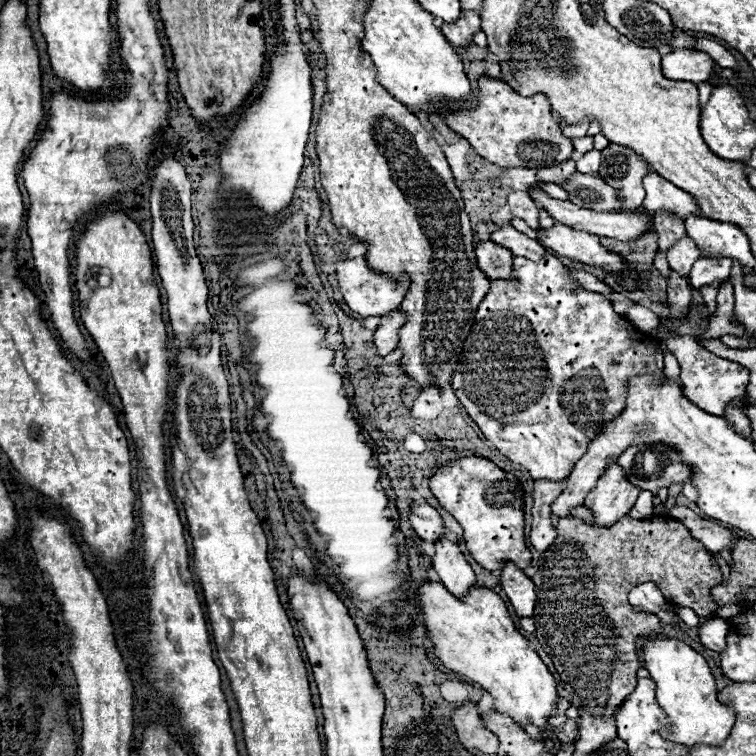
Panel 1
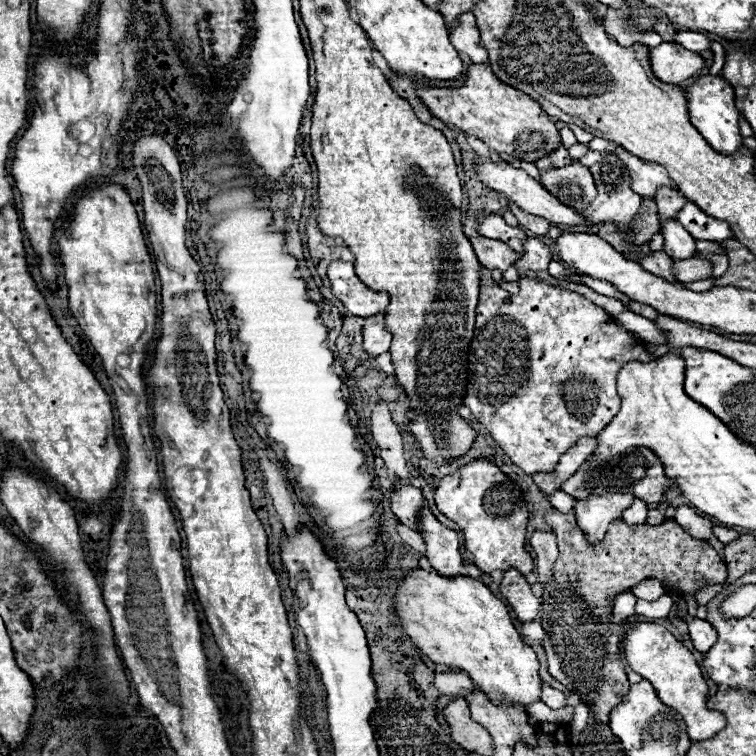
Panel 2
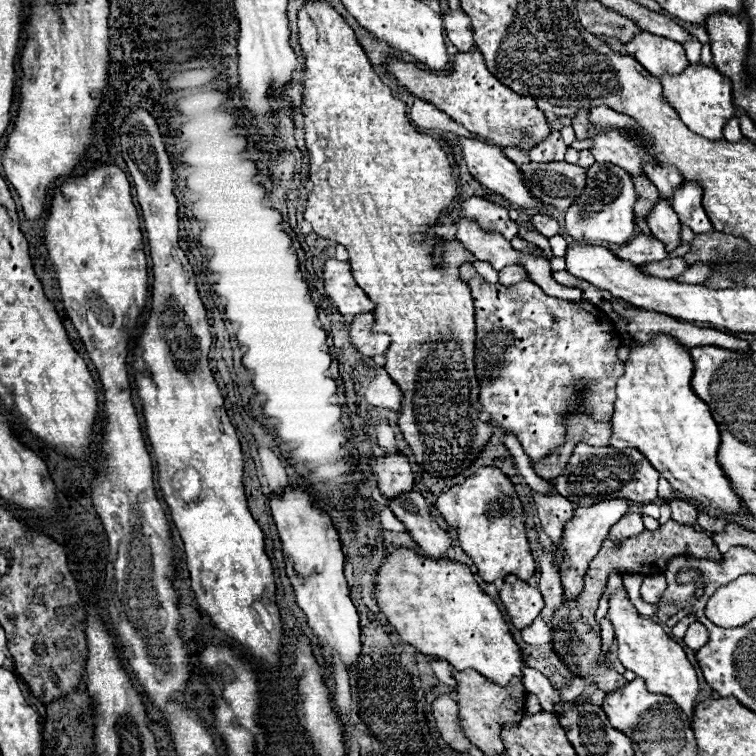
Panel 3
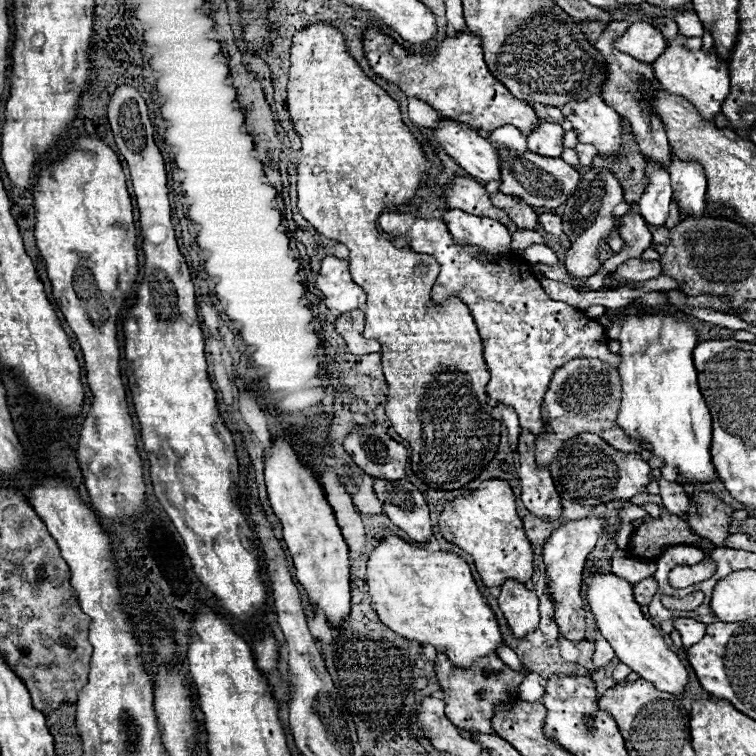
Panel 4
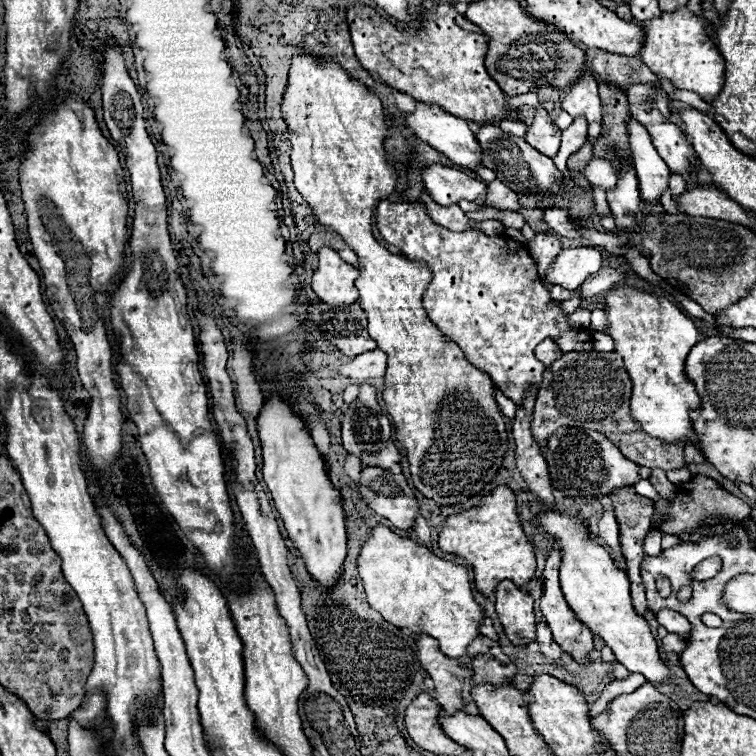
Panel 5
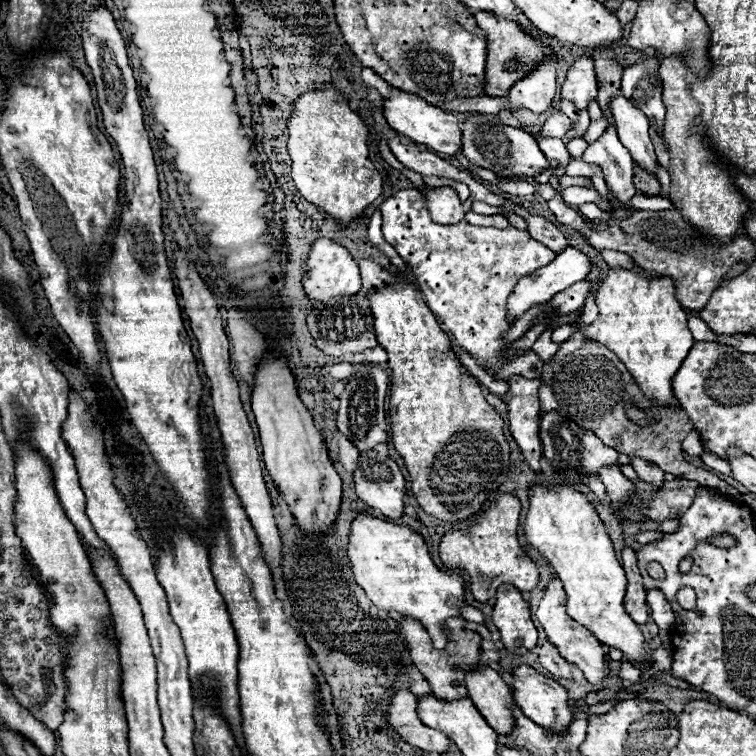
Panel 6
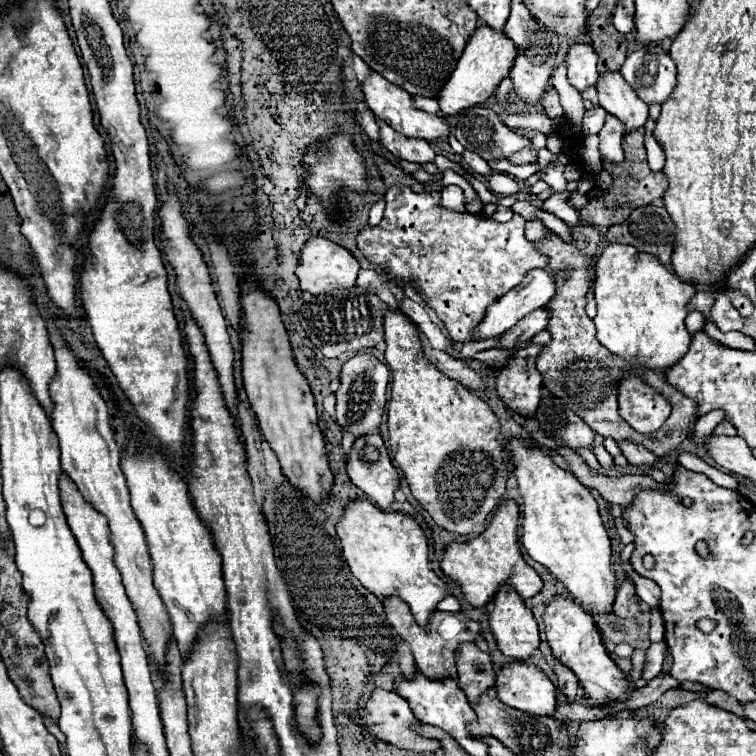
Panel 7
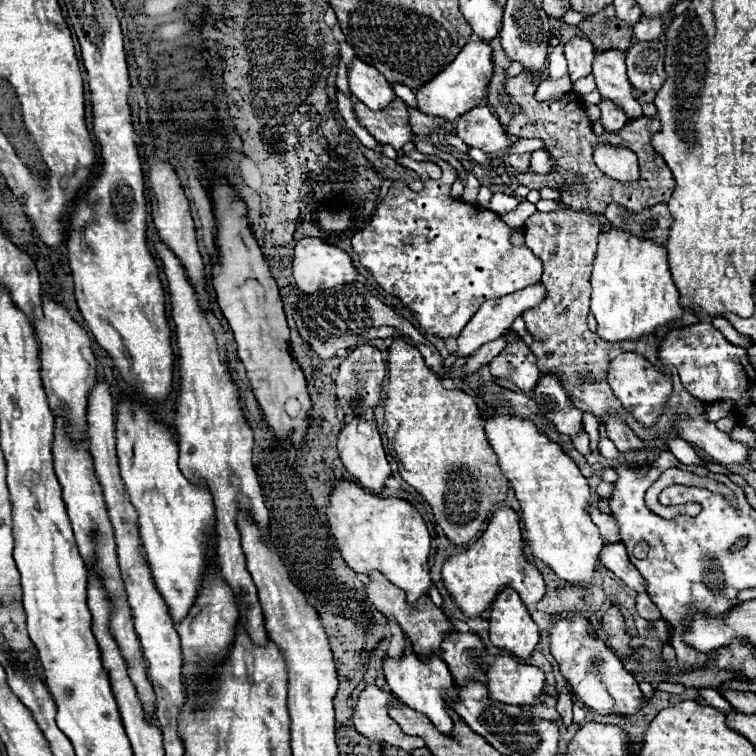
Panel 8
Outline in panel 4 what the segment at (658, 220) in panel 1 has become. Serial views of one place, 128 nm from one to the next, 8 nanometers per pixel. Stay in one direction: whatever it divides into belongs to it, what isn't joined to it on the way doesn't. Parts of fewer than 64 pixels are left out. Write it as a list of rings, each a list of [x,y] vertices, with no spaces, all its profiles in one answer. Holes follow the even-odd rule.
[[[616,20],[612,22],[596,40],[596,49],[604,54],[606,58],[606,68],[608,68],[608,78],[604,82],[604,88],[602,88],[602,98],[606,100],[606,104],[610,104],[622,118],[626,118],[632,126],[632,132],[634,132],[634,138],[636,138],[636,144],[642,152],[642,156],[650,162],[654,162],[656,166],[662,166],[668,170],[670,166],[670,160],[672,160],[672,152],[670,152],[670,146],[668,146],[668,140],[666,140],[666,132],[660,124],[660,120],[648,112],[648,108],[644,106],[642,102],[642,80],[648,80],[652,84],[656,84],[656,78],[652,74],[652,67],[644,62],[638,62],[634,60],[632,56],[616,50],[614,42],[618,40],[618,36],[622,36],[626,32],[626,28],[630,26],[628,20]]]

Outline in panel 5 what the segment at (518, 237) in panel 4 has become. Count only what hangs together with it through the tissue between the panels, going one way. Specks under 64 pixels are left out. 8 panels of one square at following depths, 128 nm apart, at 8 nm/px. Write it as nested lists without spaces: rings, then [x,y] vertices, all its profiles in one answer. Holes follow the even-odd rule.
[[[486,206],[482,212],[468,212],[468,216],[472,218],[472,220],[484,220],[484,218],[498,218],[504,226],[508,226],[508,228],[514,228],[514,230],[522,230],[522,226],[524,226],[524,218],[520,216],[520,214],[516,214],[516,212],[506,212],[506,210],[496,210],[496,208],[490,208],[490,206]]]

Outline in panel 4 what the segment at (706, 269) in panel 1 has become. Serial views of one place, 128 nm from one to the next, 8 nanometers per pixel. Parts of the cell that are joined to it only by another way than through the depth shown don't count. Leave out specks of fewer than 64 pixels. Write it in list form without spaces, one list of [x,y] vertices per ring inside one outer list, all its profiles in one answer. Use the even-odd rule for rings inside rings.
[[[628,260],[626,264],[618,266],[614,276],[616,280],[634,280],[634,282],[644,282],[650,278],[658,278],[662,274],[662,266],[658,260]]]

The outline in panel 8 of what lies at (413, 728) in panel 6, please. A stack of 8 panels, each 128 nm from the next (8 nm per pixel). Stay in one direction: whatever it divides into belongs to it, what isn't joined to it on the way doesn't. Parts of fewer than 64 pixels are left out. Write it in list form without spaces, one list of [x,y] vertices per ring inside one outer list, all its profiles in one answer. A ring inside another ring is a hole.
[[[368,686],[360,692],[360,700],[354,708],[354,726],[356,730],[376,742],[388,742],[406,752],[416,748],[426,748],[418,736],[406,736],[398,724],[388,716],[388,704],[392,700],[390,692],[380,690],[378,686]]]

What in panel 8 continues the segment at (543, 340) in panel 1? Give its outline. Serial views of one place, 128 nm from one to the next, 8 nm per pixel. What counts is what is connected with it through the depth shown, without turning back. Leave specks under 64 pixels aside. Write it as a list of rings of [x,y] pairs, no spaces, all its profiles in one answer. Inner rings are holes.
[[[442,162],[442,178],[426,180],[422,192],[414,192],[404,182],[394,180],[372,220],[352,238],[354,252],[376,282],[412,310],[426,334],[442,338],[456,338],[482,302],[536,284],[542,274],[542,260],[530,248],[510,242],[514,228],[504,224],[496,212],[450,198],[450,188],[456,178],[456,170],[448,162]]]

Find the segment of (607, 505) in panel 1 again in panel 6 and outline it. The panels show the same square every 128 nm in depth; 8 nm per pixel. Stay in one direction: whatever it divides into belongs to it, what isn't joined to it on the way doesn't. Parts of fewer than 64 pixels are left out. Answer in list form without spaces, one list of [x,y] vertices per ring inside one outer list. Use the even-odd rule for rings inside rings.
[[[552,574],[550,584],[548,584],[548,588],[544,590],[544,598],[540,600],[540,606],[538,606],[536,616],[538,616],[540,624],[544,626],[544,632],[546,632],[548,640],[560,650],[560,654],[562,654],[568,662],[576,664],[576,666],[584,672],[584,676],[586,676],[588,682],[598,684],[598,682],[608,674],[608,668],[606,668],[606,664],[604,664],[602,644],[594,638],[594,634],[592,634],[588,628],[580,626],[576,620],[572,620],[572,618],[566,614],[566,594],[564,594],[562,582],[560,582],[560,578],[558,578],[556,574]]]

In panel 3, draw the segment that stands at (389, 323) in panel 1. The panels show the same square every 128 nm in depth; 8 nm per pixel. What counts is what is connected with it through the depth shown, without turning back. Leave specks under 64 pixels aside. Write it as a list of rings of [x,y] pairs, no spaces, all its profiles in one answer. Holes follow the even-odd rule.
[[[366,312],[362,316],[354,316],[352,326],[350,326],[352,344],[364,356],[370,356],[370,358],[384,354],[388,344],[390,344],[390,336],[388,334],[374,334],[372,326],[374,326],[374,314],[372,312]]]

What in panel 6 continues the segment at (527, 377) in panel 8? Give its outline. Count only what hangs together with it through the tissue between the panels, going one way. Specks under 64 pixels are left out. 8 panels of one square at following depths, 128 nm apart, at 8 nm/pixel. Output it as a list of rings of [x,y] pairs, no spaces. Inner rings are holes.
[[[554,326],[548,328],[544,334],[538,336],[538,340],[534,342],[532,350],[542,358],[542,360],[550,360],[554,356],[554,352],[560,348],[560,342],[554,342],[552,340],[552,332],[554,332]],[[514,376],[510,382],[510,392],[506,394],[504,402],[508,404],[508,422],[510,432],[514,440],[518,442],[518,448],[524,456],[526,466],[540,474],[540,436],[538,436],[538,414],[540,414],[540,402],[538,402],[538,378],[522,378]]]

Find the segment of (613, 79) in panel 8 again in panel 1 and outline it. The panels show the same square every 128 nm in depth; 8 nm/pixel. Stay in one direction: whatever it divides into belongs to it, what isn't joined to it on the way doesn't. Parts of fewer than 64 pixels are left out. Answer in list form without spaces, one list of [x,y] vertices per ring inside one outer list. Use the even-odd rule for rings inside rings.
[[[684,236],[682,240],[678,240],[678,244],[674,244],[670,250],[668,250],[668,262],[670,262],[670,268],[674,272],[678,272],[684,280],[688,280],[688,274],[690,274],[690,268],[694,266],[694,262],[700,258],[700,252],[696,248],[696,244]]]

